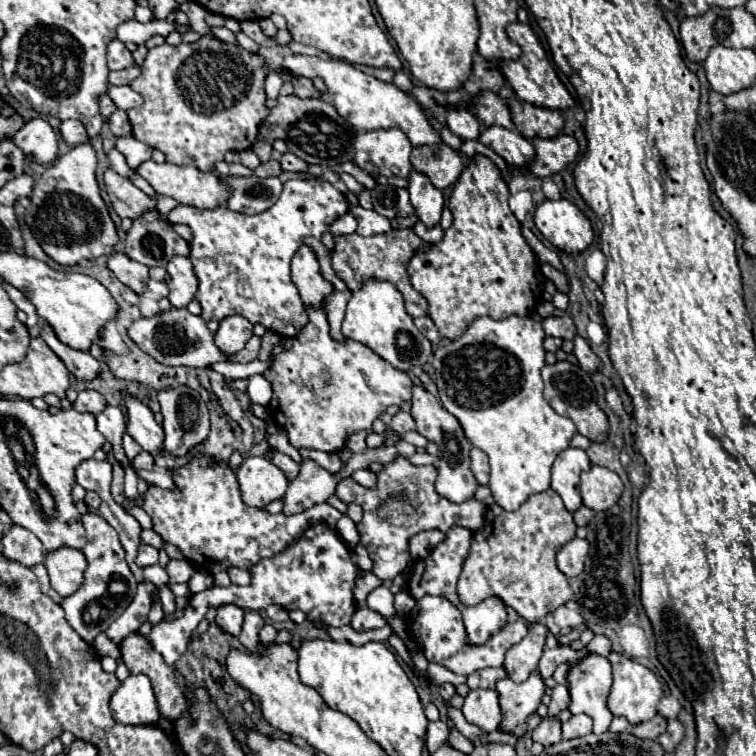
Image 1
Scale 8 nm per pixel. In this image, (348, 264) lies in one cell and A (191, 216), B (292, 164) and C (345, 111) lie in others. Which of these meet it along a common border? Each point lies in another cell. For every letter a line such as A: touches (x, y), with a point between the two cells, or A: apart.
A: touches (337, 274)
B: apart
C: apart

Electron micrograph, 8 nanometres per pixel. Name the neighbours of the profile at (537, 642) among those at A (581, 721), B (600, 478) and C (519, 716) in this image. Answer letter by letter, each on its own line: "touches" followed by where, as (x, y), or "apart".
A: apart
B: apart
C: touches (523, 680)

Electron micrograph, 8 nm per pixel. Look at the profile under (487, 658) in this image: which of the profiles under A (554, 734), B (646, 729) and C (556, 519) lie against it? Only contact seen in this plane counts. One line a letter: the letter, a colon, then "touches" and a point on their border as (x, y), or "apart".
A: apart
B: apart
C: touches (526, 620)

